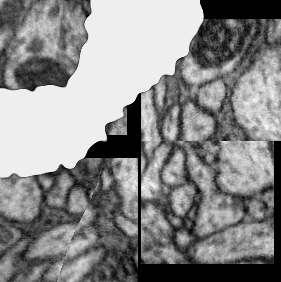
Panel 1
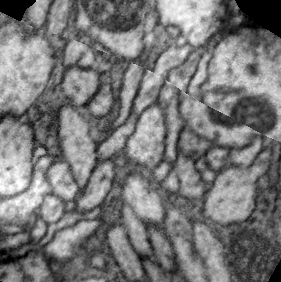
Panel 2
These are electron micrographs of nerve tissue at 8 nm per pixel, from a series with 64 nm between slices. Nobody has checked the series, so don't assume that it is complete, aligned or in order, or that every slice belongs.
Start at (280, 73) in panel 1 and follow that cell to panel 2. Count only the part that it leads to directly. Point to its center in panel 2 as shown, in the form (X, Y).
(8, 72)

